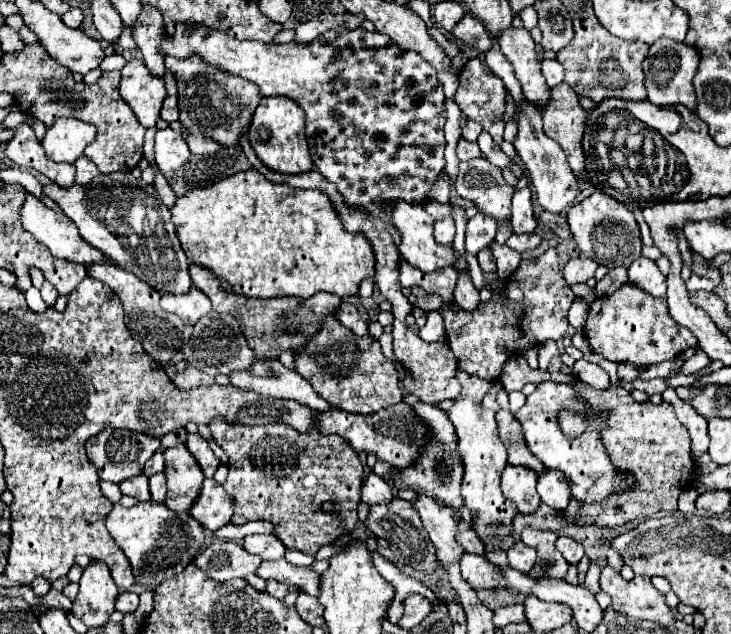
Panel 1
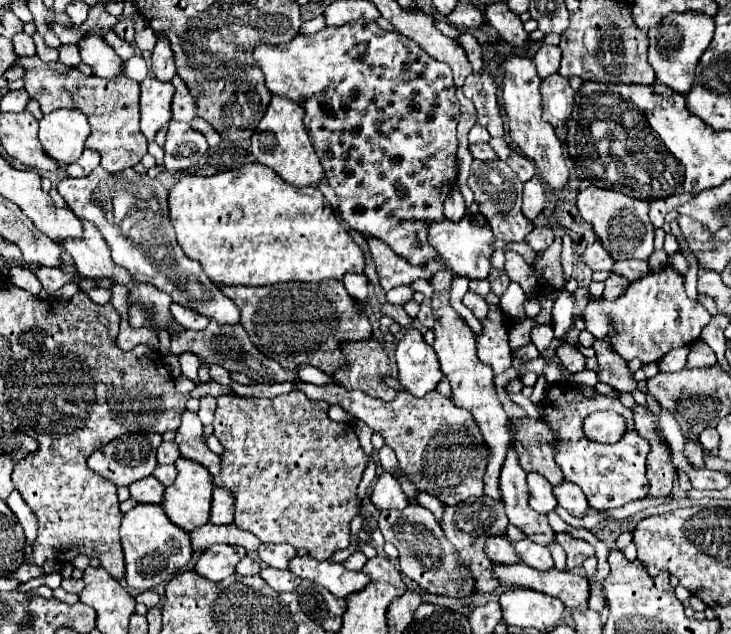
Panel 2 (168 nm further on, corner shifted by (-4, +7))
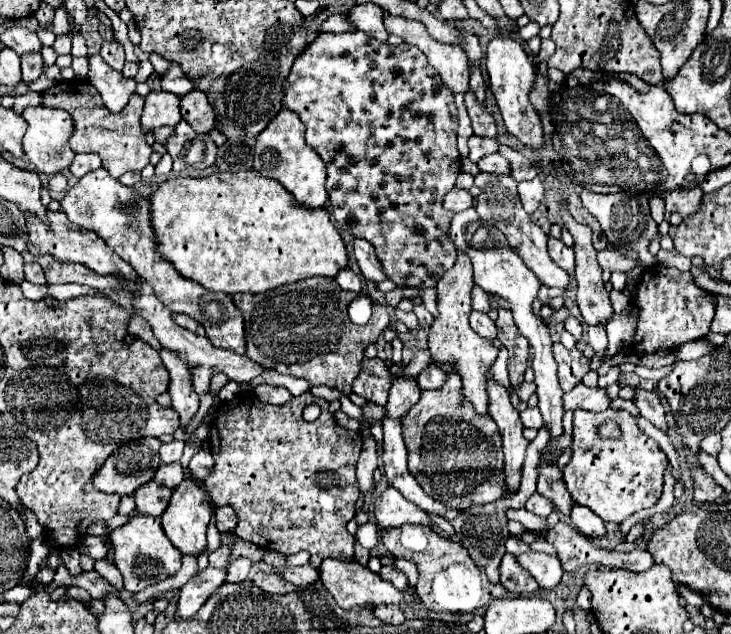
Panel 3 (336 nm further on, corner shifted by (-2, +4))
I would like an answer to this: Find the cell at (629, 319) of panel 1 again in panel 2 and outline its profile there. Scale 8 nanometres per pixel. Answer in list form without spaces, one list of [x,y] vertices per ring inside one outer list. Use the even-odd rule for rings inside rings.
[[[671,265],[663,267],[661,271],[649,273],[639,281],[633,281],[625,295],[621,295],[613,303],[605,299],[589,301],[583,313],[587,331],[591,331],[597,339],[609,339],[615,351],[625,361],[639,357],[643,363],[659,361],[671,349],[685,347],[697,341],[701,329],[709,323],[709,319],[711,315],[707,313],[707,309],[685,295],[685,277]],[[609,317],[613,317],[615,321],[613,329],[609,327]]]

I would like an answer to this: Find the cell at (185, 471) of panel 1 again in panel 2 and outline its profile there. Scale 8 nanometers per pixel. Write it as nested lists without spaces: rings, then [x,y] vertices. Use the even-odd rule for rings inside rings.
[[[179,457],[175,461],[175,467],[177,467],[177,479],[171,487],[165,489],[165,499],[163,499],[161,507],[175,525],[179,525],[181,529],[187,529],[191,533],[195,527],[201,527],[209,521],[213,477],[211,477],[211,473],[207,473],[207,469],[203,469],[203,465],[199,465],[195,461],[187,461],[183,457]]]

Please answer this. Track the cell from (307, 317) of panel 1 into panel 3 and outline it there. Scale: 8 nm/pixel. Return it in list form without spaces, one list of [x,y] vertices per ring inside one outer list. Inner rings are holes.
[[[309,278],[261,294],[233,296],[235,306],[245,318],[247,356],[263,368],[305,378],[311,386],[323,384],[349,394],[361,370],[359,364],[365,346],[377,342],[379,334],[389,326],[385,306],[373,308],[373,316],[365,326],[353,324],[347,316],[347,306],[357,296],[355,292],[341,290],[335,278]]]

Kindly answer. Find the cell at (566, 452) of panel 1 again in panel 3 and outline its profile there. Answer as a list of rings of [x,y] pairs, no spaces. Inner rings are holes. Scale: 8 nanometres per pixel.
[[[607,408],[605,412],[599,412],[599,414],[593,414],[587,410],[575,410],[575,432],[573,432],[573,444],[571,444],[571,460],[563,470],[563,480],[565,480],[567,490],[573,496],[573,500],[577,504],[591,508],[601,520],[621,524],[633,512],[643,510],[643,508],[651,508],[653,504],[657,504],[657,500],[661,498],[661,490],[663,490],[665,466],[667,466],[667,456],[653,442],[653,438],[649,438],[647,434],[643,434],[637,428],[637,424],[629,412],[613,410],[613,408]],[[607,418],[617,420],[617,424],[623,432],[623,436],[619,440],[603,440],[597,436],[597,426],[603,424]]]

